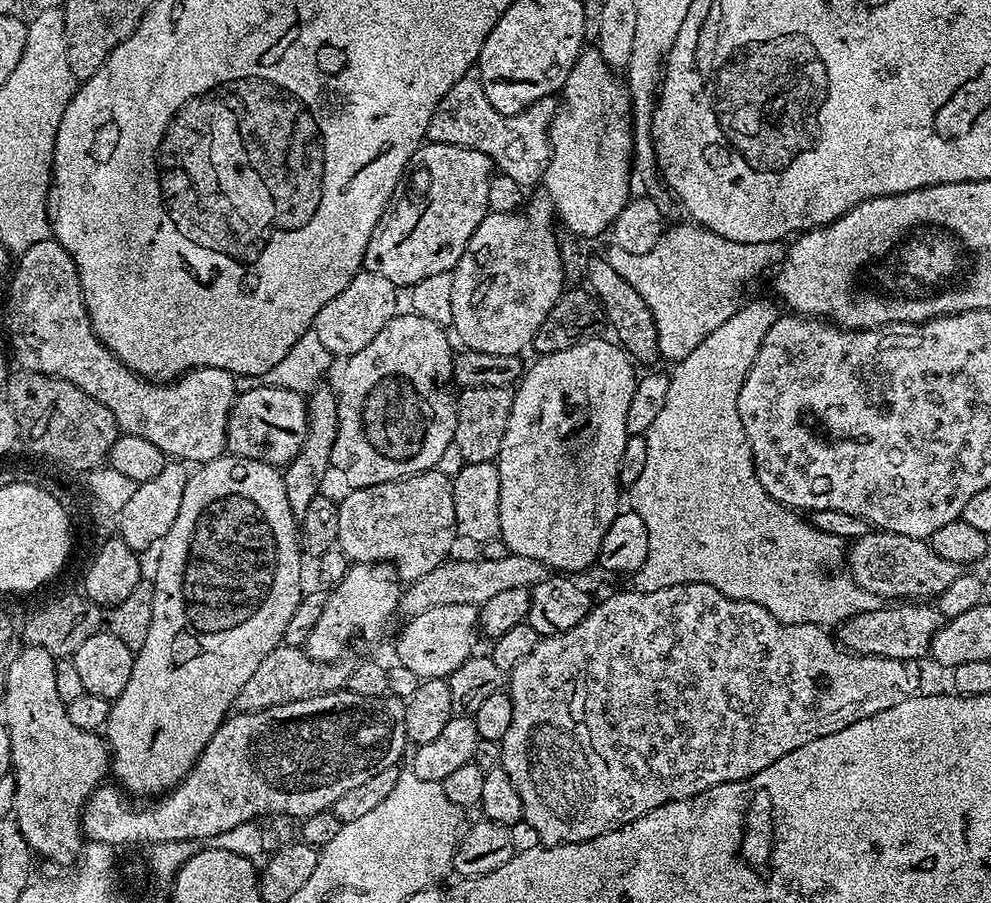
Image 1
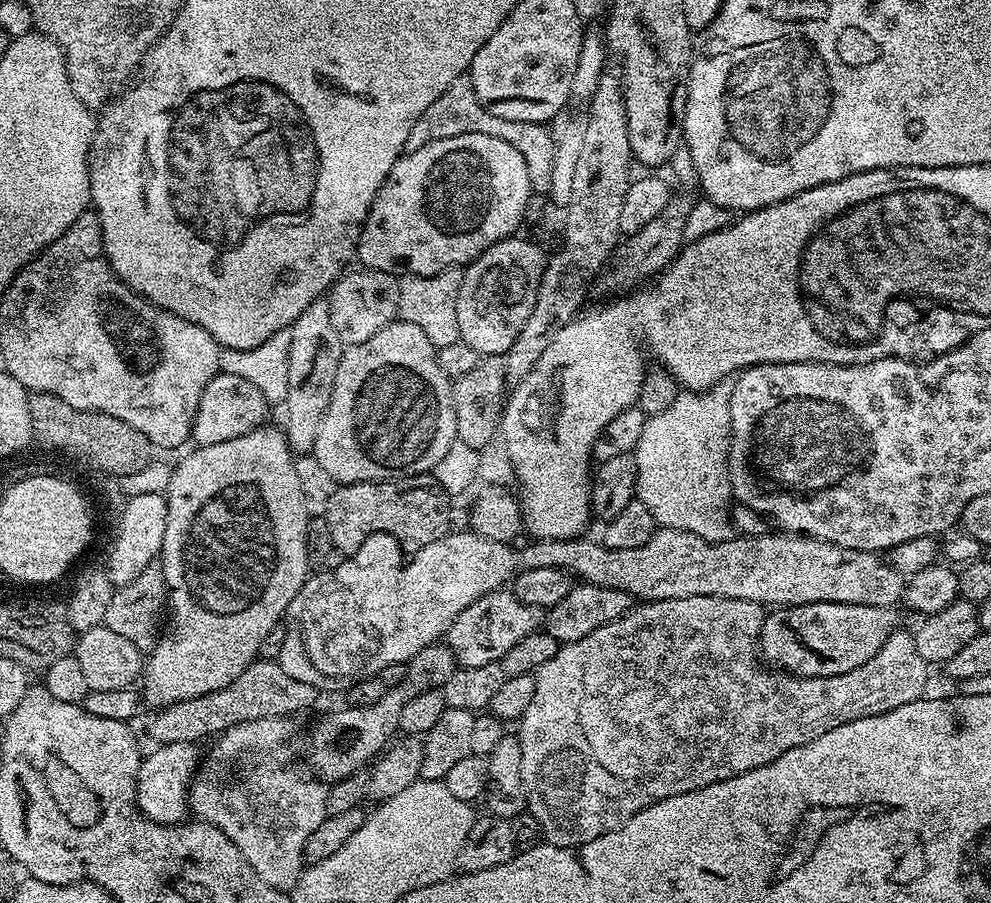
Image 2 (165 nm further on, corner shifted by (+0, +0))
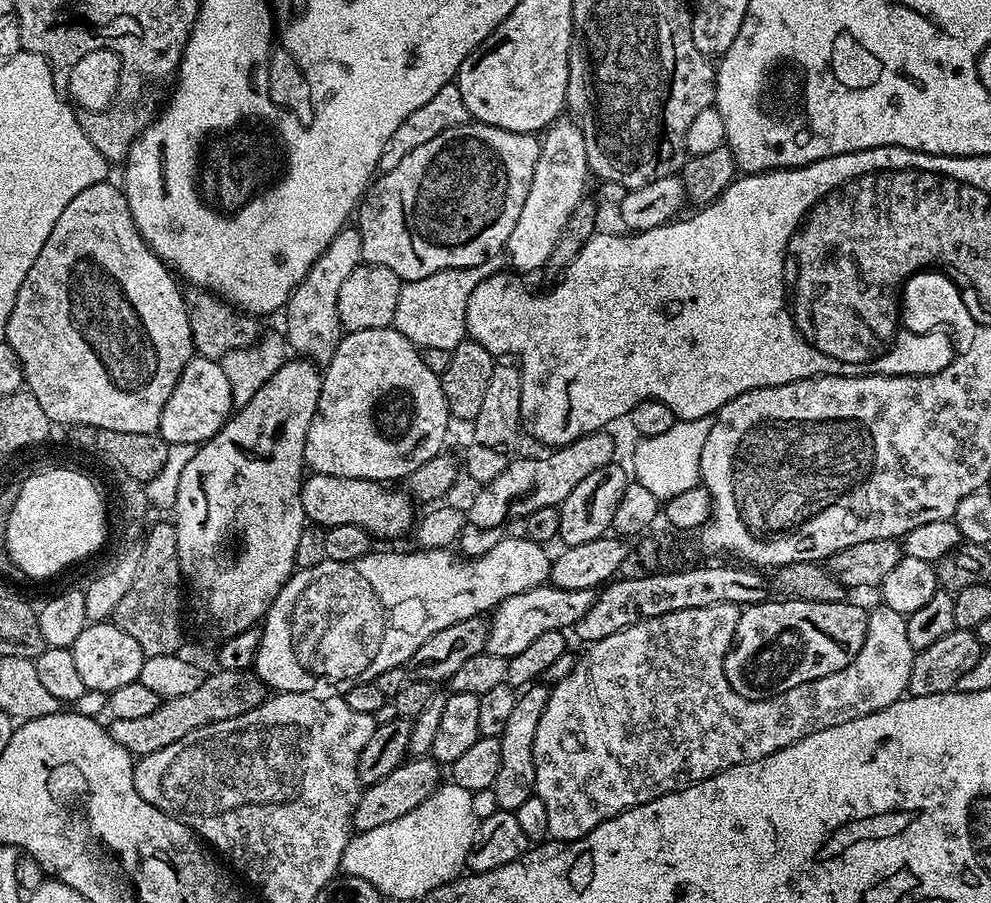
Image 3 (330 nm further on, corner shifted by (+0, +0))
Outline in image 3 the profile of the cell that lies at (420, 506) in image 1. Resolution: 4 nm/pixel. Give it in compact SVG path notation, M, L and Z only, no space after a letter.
M312 472L303 477L300 485L302 510L313 524L319 524L327 530L336 526L358 526L368 532L372 538L381 536L392 540L395 536L404 536L413 531L412 504L414 500L407 491L395 492L395 487L385 486L374 480L342 478L334 474Z

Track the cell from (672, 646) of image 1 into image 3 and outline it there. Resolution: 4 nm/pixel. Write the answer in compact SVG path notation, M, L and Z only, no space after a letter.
M883 602L877 603L876 609L868 612L868 629L866 642L862 642L862 650L858 650L858 658L850 662L842 670L830 674L826 678L818 678L814 682L806 682L802 686L794 686L794 690L778 692L769 700L751 700L742 698L726 682L724 659L732 645L732 639L738 626L741 609L735 604L719 604L718 606L698 606L694 610L674 610L674 614L662 614L658 618L650 618L638 622L634 626L626 626L626 630L618 630L618 634L610 634L610 638L602 638L596 644L587 645L585 656L577 659L574 670L562 678L562 682L551 685L546 710L542 710L542 719L538 722L538 734L534 734L534 774L536 775L535 795L542 798L546 805L546 814L550 817L548 836L556 842L580 840L588 836L602 822L630 810L634 806L642 806L654 798L662 798L666 794L678 791L691 784L702 782L714 774L727 768L733 768L746 762L754 762L758 758L766 758L766 754L774 754L810 734L818 734L818 730L830 730L830 726L842 726L842 722L854 722L854 718L866 718L866 714L874 714L878 710L886 710L894 702L898 702L908 692L910 682L910 666L914 655L910 646L910 637L906 635L908 617L898 614L898 610L890 610Z

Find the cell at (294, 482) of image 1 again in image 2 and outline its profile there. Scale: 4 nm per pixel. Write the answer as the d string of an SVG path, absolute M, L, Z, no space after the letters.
M324 298L310 302L310 306L306 306L302 314L298 314L298 318L292 323L291 330L293 341L290 343L289 354L289 386L282 403L282 409L284 409L282 431L293 453L311 453L316 447L322 418L330 406L330 394L334 394L334 377L338 375L338 362L342 362L342 354L346 346L338 338L338 333L334 330L334 322L330 322L330 306Z

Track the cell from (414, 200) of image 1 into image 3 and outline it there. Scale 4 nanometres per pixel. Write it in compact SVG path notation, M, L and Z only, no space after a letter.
M469 122L454 126L438 138L430 138L394 170L375 177L358 205L358 227L362 238L361 261L394 270L401 282L426 278L447 268L468 268L505 251L510 230L522 214L534 166L538 166L540 140L526 132L511 132L489 124Z

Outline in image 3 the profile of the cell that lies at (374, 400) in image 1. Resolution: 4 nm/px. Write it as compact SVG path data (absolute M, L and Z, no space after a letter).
M393 326L379 328L378 330L358 330L357 332L345 331L340 337L338 350L334 350L334 358L326 365L322 372L320 382L320 397L314 418L310 422L310 430L306 434L304 443L304 462L312 472L322 474L334 474L342 478L358 478L359 480L374 480L377 482L403 481L418 466L430 462L430 458L441 455L444 439L448 436L448 420L450 413L448 403L442 394L440 377L434 374L434 370L426 367L426 362L422 362L420 357L421 349L412 344L410 338L404 337Z

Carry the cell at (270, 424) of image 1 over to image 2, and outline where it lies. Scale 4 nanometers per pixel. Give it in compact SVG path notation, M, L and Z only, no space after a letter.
M217 372L214 378L202 390L202 402L198 402L198 410L192 427L192 440L197 445L214 442L230 442L230 438L242 438L242 434L261 427L268 416L270 401L263 396L261 390L253 382L239 377L232 372Z

